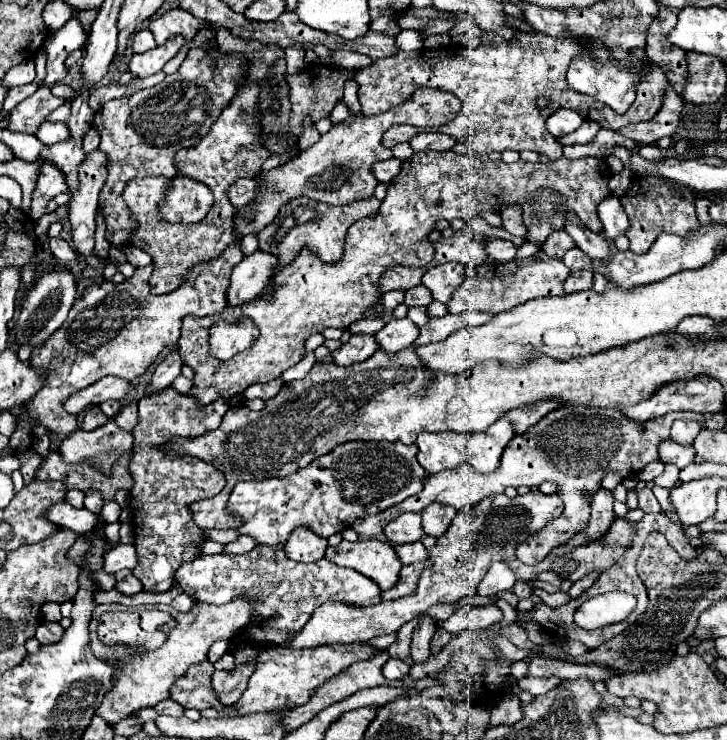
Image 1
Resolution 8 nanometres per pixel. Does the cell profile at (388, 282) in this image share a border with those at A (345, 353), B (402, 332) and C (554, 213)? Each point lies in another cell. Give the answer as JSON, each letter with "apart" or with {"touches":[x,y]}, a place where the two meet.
{"A":"apart","B":"apart","C":{"touches":[394,266]}}

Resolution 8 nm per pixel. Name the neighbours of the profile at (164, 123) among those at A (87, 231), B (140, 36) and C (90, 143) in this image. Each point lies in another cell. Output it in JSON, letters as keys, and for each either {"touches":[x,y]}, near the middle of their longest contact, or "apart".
{"A":{"touches":[106,176]},"B":"apart","C":{"touches":[99,135]}}

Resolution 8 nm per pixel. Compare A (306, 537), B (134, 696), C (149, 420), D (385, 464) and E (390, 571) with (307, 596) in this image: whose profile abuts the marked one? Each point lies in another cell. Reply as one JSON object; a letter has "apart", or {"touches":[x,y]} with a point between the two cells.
{"A":{"touches":[297,559]},"B":{"touches":[229,602]},"C":{"touches":[180,566]},"D":{"touches":[270,546]},"E":{"touches":[356,571]}}

